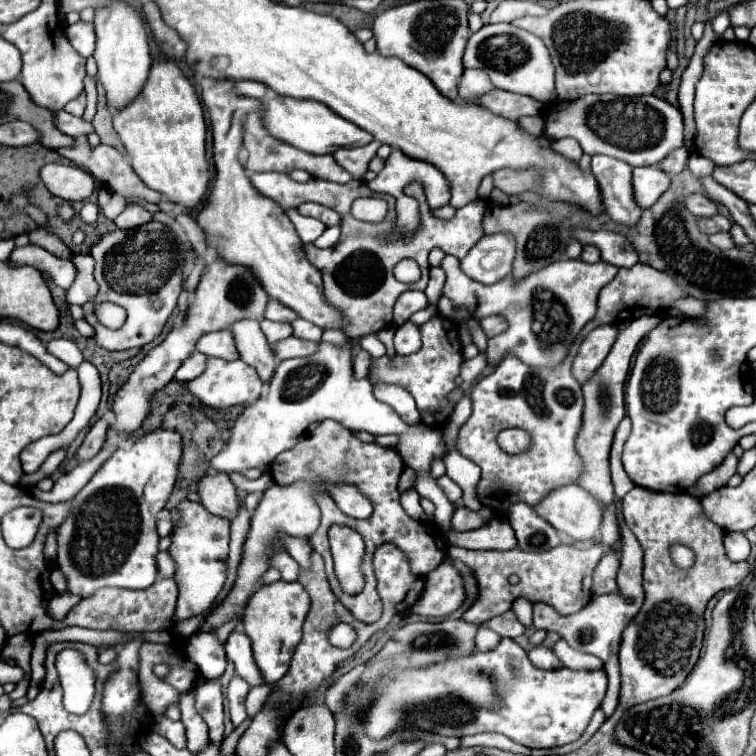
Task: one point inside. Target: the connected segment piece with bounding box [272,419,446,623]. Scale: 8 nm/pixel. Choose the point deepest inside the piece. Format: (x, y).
(326, 452)

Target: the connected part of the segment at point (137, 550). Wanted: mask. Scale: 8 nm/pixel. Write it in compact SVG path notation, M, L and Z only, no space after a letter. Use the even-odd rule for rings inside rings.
M168 429L146 433L134 439L128 449L116 449L96 471L90 483L86 483L72 499L72 513L58 529L56 559L70 593L88 597L104 585L146 589L156 581L156 555L160 539L156 533L156 519L172 495L180 455L180 433Z

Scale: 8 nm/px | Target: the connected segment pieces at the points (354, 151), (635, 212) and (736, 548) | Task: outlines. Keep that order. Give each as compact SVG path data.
M372 141L364 147L348 147L348 149L338 149L334 153L334 159L338 161L338 165L342 165L344 169L348 169L348 173L354 179L362 179L364 173L368 171L368 163L376 157L376 151L382 143L380 141Z
M594 155L592 157L592 175L598 181L600 187L600 197L602 197L602 205L604 211L622 225L636 225L640 219L642 209L636 205L634 201L634 193L632 193L632 167L620 159L608 157L608 155Z
M726 533L724 537L726 553L732 557L732 561L746 561L750 555L750 543L744 537L744 533Z

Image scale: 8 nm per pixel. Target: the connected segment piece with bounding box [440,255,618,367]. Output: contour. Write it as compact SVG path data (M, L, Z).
M446 255L440 267L446 273L444 295L448 295L458 309L466 309L476 321L488 315L504 315L508 319L510 327L506 333L488 339L486 353L492 367L496 367L504 355L516 355L530 367L558 367L568 355L576 335L596 315L596 299L600 289L618 273L618 267L604 261L590 265L580 259L566 259L534 271L516 285L510 275L494 285L482 285L464 275L460 261L452 255Z

